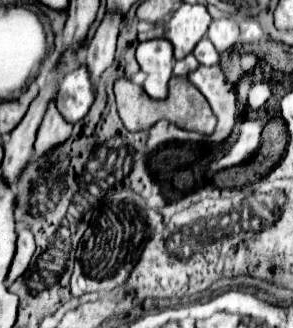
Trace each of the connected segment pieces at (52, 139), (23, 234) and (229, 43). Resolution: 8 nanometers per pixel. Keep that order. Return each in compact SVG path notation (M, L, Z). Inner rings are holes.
M52 100L42 120L42 126L38 128L38 138L34 144L32 160L38 160L46 156L48 152L52 152L54 148L58 148L60 144L64 144L70 138L70 134L72 134L72 124L66 124L66 120L58 116L58 110L54 108L54 100Z
M18 228L18 244L16 244L16 256L14 256L14 262L10 266L10 272L8 272L8 278L6 278L6 284L12 284L16 278L20 278L30 260L32 260L32 254L34 254L34 236L30 230L26 228Z
M228 18L214 20L208 28L208 38L212 40L218 52L226 52L238 42L238 24Z

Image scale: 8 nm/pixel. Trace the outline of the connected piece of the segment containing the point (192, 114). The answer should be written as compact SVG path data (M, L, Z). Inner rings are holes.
M172 76L170 92L168 92L168 98L164 98L164 100L154 100L154 98L146 96L142 86L136 86L126 78L118 78L114 82L114 94L116 94L116 102L118 102L120 120L124 122L124 126L130 132L150 130L158 120L168 120L168 122L184 128L184 130L196 130L200 134L214 132L216 116L208 104L208 100L198 92L198 88L194 88L194 84L188 82L188 78Z

